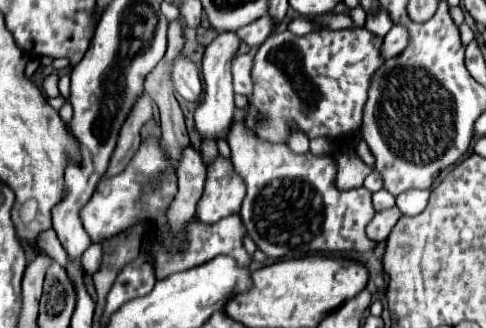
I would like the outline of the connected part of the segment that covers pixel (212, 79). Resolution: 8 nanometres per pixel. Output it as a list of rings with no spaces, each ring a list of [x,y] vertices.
[[[220,32],[204,50],[202,56],[202,78],[204,78],[204,96],[196,108],[194,120],[196,120],[196,128],[202,136],[202,156],[206,160],[206,164],[210,164],[216,156],[218,156],[218,148],[216,148],[216,138],[222,138],[226,134],[226,130],[232,124],[232,116],[234,116],[234,88],[232,88],[232,76],[230,76],[230,64],[234,54],[240,48],[240,40],[236,36],[236,32]]]

